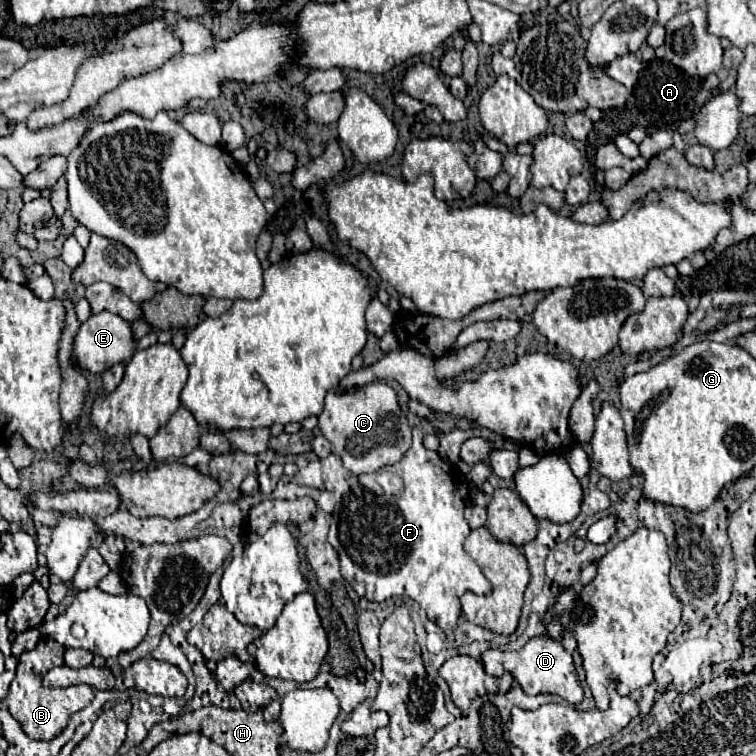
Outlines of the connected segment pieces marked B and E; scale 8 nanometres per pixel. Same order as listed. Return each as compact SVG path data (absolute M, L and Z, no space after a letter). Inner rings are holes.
M43 637L33 651L25 651L19 657L17 675L15 675L3 703L5 703L7 711L19 721L19 725L23 727L23 731L29 739L41 739L41 741L55 739L63 731L63 727L67 727L71 713L81 711L93 699L93 689L89 685L55 688L43 683L43 673L47 669L64 664L64 653L65 647L63 645L59 645L55 639Z
M101 311L97 315L91 315L85 323L81 323L73 341L73 351L77 355L79 365L91 373L103 373L117 363L129 361L135 349L137 349L137 341L133 337L131 325L111 311Z

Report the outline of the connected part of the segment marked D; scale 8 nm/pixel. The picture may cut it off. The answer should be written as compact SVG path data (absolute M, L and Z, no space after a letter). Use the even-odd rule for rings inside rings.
M533 637L527 641L527 645L519 651L499 651L489 649L481 655L487 675L501 677L505 671L509 671L515 681L523 687L525 693L537 695L537 693L557 693L569 703L581 703L583 701L583 689L577 679L577 671L573 665L573 657L565 651L565 647L549 637Z

